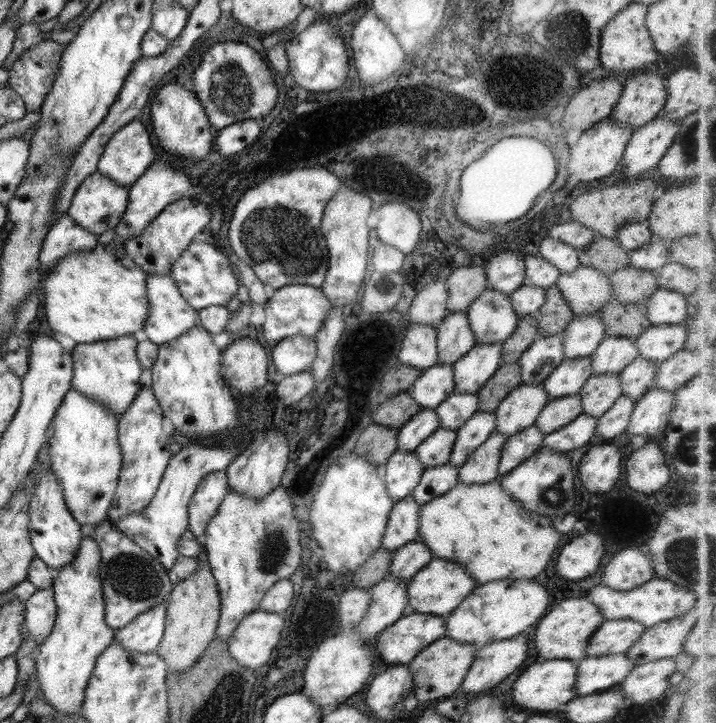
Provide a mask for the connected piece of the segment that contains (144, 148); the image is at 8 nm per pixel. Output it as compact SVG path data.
M138 118L105 143L96 170L119 185L132 185L155 160L149 132Z

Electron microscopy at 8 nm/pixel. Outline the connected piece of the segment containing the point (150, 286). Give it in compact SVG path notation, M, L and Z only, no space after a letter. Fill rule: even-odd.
M147 274L147 279L145 279L145 294L147 294L148 314L146 315L145 323L142 325L141 336L152 344L160 346L165 342L178 338L189 328L199 326L196 312L181 298L181 294L179 294L179 290L177 290L169 274Z

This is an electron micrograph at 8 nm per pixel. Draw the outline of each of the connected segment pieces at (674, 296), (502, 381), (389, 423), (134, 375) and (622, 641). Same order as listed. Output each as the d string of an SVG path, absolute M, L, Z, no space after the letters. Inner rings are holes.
M657 288L643 305L650 325L677 325L686 320L686 304L686 296L683 294Z
M518 362L500 364L497 371L476 392L477 411L494 412L502 398L512 389L521 385Z
M409 392L398 393L379 404L372 415L372 422L398 430L420 409L415 400L409 396Z
M121 336L116 340L103 340L90 344L76 344L72 352L73 374L71 389L77 390L82 396L103 403L113 415L119 417L129 407L138 390L141 365L136 357L138 336Z
M604 620L591 635L587 643L587 656L626 654L627 649L645 630L645 626L635 620Z

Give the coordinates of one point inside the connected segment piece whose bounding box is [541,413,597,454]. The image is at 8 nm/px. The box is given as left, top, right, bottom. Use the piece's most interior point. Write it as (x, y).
(574, 435)

